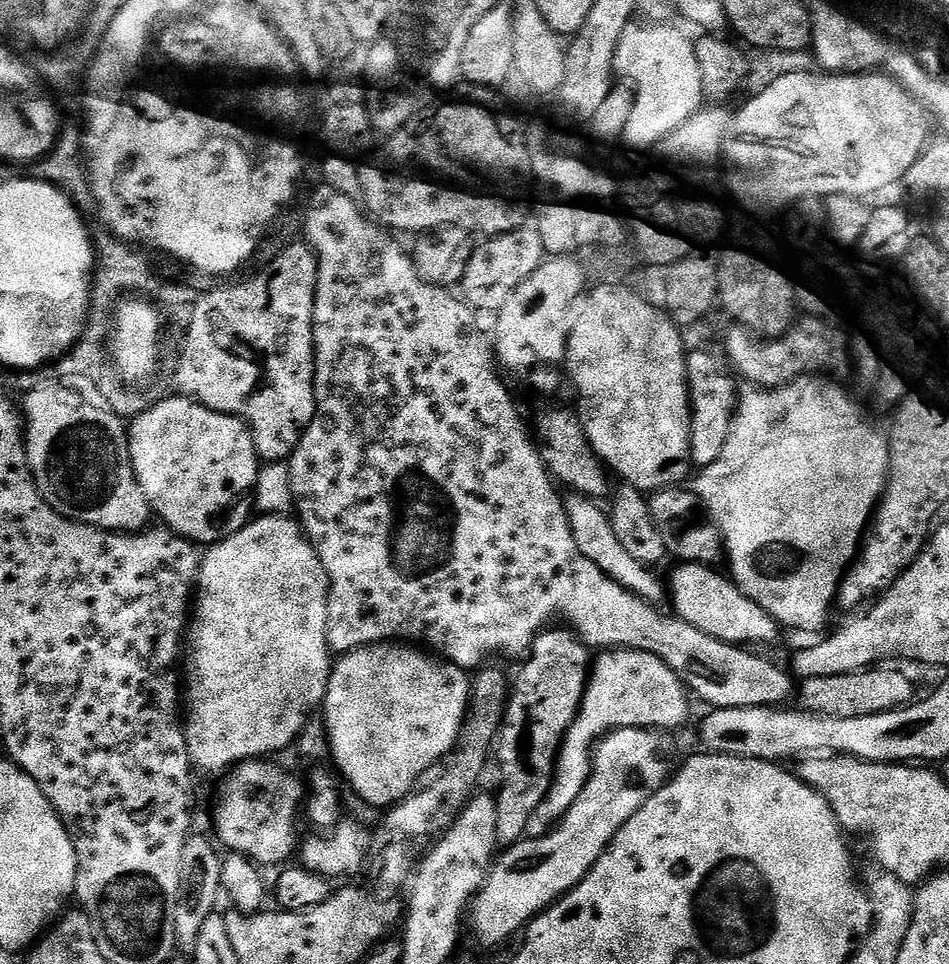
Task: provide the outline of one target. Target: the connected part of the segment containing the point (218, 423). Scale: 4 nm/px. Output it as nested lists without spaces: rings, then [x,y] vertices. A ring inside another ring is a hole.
[[[175,394],[169,400],[145,407],[143,414],[135,417],[128,428],[128,445],[134,474],[142,486],[148,507],[161,516],[163,523],[178,535],[200,546],[219,544],[238,534],[249,523],[254,512],[256,479],[262,461],[256,455],[252,430],[236,416],[222,414],[199,404],[194,398]]]

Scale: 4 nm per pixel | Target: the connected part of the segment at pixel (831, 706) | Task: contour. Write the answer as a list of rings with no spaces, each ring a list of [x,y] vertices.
[[[873,666],[867,670],[842,674],[841,676],[819,676],[807,678],[799,685],[799,707],[816,716],[833,716],[839,720],[859,716],[877,716],[892,712],[896,708],[907,708],[917,699],[916,684],[904,672],[888,666]]]

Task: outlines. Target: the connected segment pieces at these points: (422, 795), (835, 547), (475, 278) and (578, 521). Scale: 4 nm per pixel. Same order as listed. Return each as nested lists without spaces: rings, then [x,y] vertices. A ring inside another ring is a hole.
[[[481,667],[475,673],[474,683],[470,688],[470,707],[464,728],[460,732],[458,747],[449,752],[429,772],[425,772],[418,787],[387,813],[388,828],[394,835],[401,836],[404,840],[439,837],[447,832],[448,827],[456,821],[460,811],[468,803],[473,791],[471,788],[479,782],[488,760],[490,764],[490,753],[500,735],[500,725],[504,723],[504,709],[510,695],[509,677],[504,677],[502,669],[492,667]]]
[[[809,374],[783,384],[781,388],[741,387],[730,438],[726,438],[726,446],[722,449],[722,454],[718,454],[718,462],[710,462],[710,466],[701,468],[695,473],[695,476],[697,475],[696,485],[694,485],[696,497],[719,522],[720,533],[724,535],[726,564],[732,567],[730,579],[739,586],[742,594],[746,594],[746,598],[758,602],[758,606],[762,606],[762,610],[766,610],[766,614],[774,617],[785,629],[797,628],[800,632],[820,632],[827,626],[828,611],[831,610],[832,604],[834,608],[837,603],[840,582],[858,555],[862,537],[880,503],[881,496],[884,495],[884,487],[888,485],[888,467],[890,466],[885,433],[875,432],[860,417],[855,402],[838,385],[824,379],[828,378],[820,374]]]
[[[534,226],[517,228],[514,232],[504,232],[477,243],[472,250],[472,257],[466,266],[466,274],[460,279],[458,288],[462,299],[469,308],[477,313],[495,314],[506,306],[510,294],[534,274],[546,259],[542,234]]]
[[[572,494],[565,499],[565,508],[567,510],[567,518],[570,522],[571,533],[574,542],[577,543],[578,550],[589,558],[590,562],[594,562],[596,566],[608,577],[614,578],[615,581],[623,586],[624,589],[630,590],[636,596],[641,597],[648,603],[661,603],[661,599],[665,599],[666,586],[662,580],[658,580],[651,572],[647,565],[633,558],[630,553],[625,550],[620,541],[618,541],[613,524],[607,511],[599,507],[593,499],[589,499],[582,495]]]

